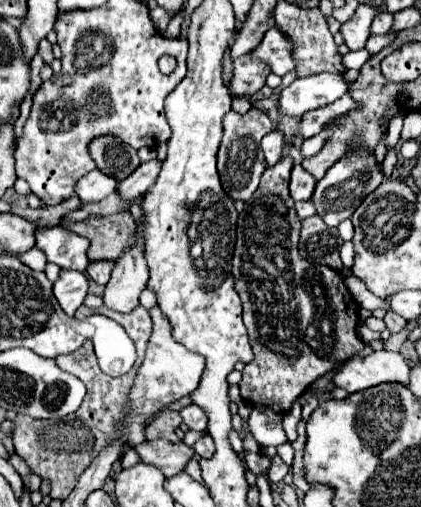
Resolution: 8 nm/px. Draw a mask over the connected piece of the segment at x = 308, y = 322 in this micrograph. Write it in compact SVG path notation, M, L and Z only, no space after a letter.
M283 157L261 175L259 189L245 203L243 213L237 221L237 243L233 253L233 275L235 291L243 301L243 321L249 331L249 343L255 359L245 365L243 379L239 381L241 397L251 405L271 407L275 413L287 413L291 403L311 387L315 379L341 365L351 355L359 353L365 345L357 337L359 307L347 291L341 275L333 269L313 269L299 251L299 227L301 221L295 215L295 201L289 195L289 173L293 157Z

